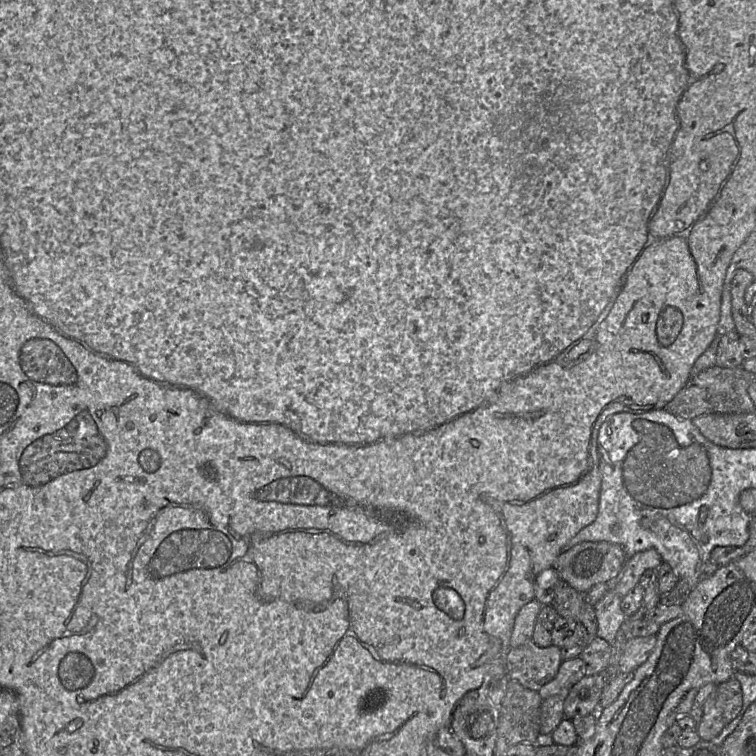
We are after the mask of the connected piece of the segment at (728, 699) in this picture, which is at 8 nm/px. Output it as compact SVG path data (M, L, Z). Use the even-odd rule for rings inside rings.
M731 678L717 685L701 707L703 716L696 731L703 741L710 742L739 714L742 707L740 682Z

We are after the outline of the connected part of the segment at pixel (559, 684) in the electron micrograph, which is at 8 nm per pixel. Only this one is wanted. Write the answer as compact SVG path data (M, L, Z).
M580 658L570 659L561 663L557 675L538 691L544 700L551 696L566 698L571 688L585 676L585 663Z

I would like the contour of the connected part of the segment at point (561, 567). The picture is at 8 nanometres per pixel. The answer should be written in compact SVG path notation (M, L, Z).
M585 541L562 552L555 560L552 568L559 574L562 581L576 591L584 593L598 583L606 583L617 577L627 560L623 548L619 544L607 541Z

